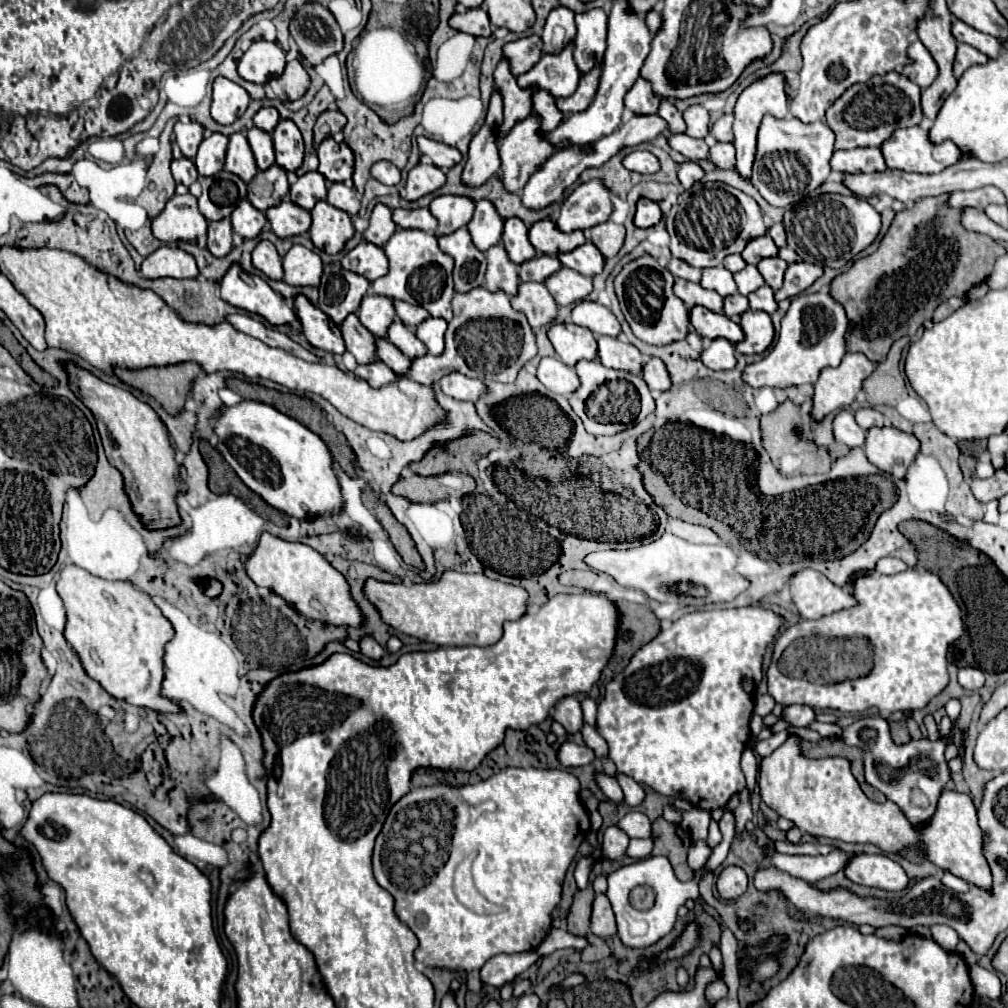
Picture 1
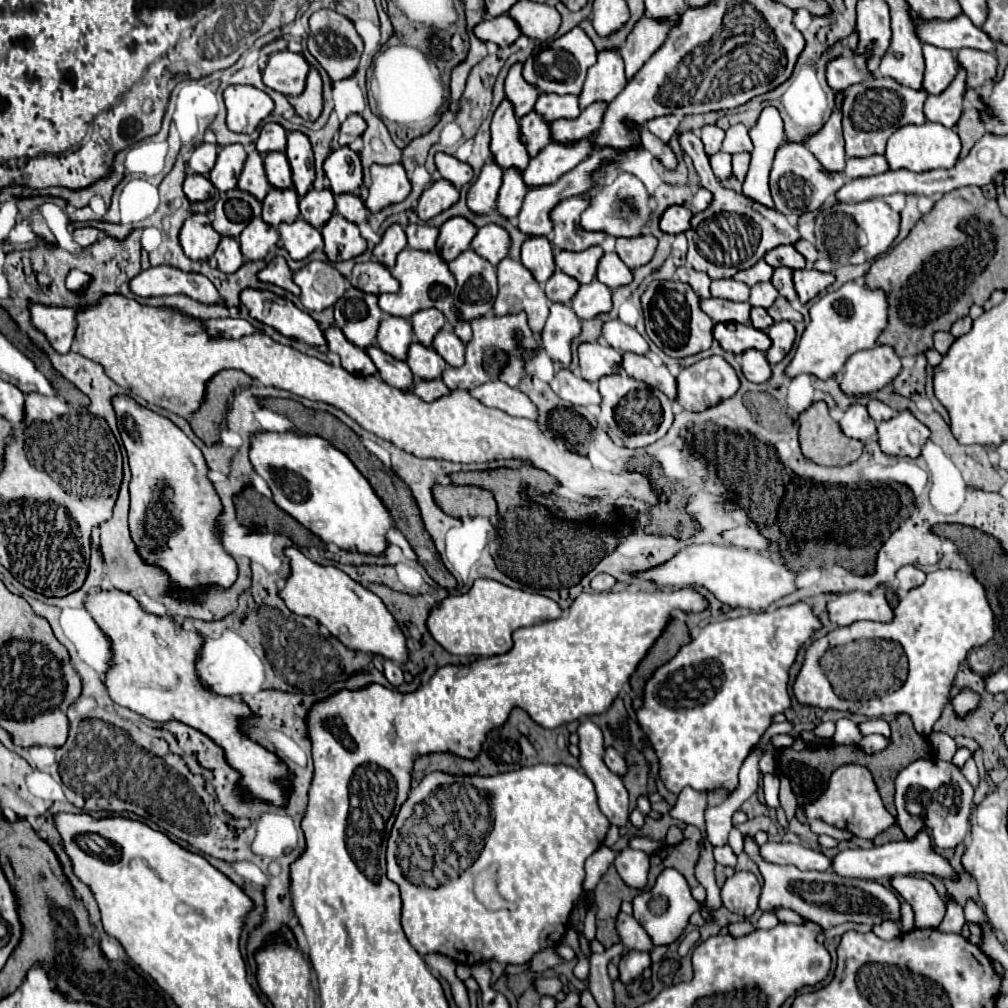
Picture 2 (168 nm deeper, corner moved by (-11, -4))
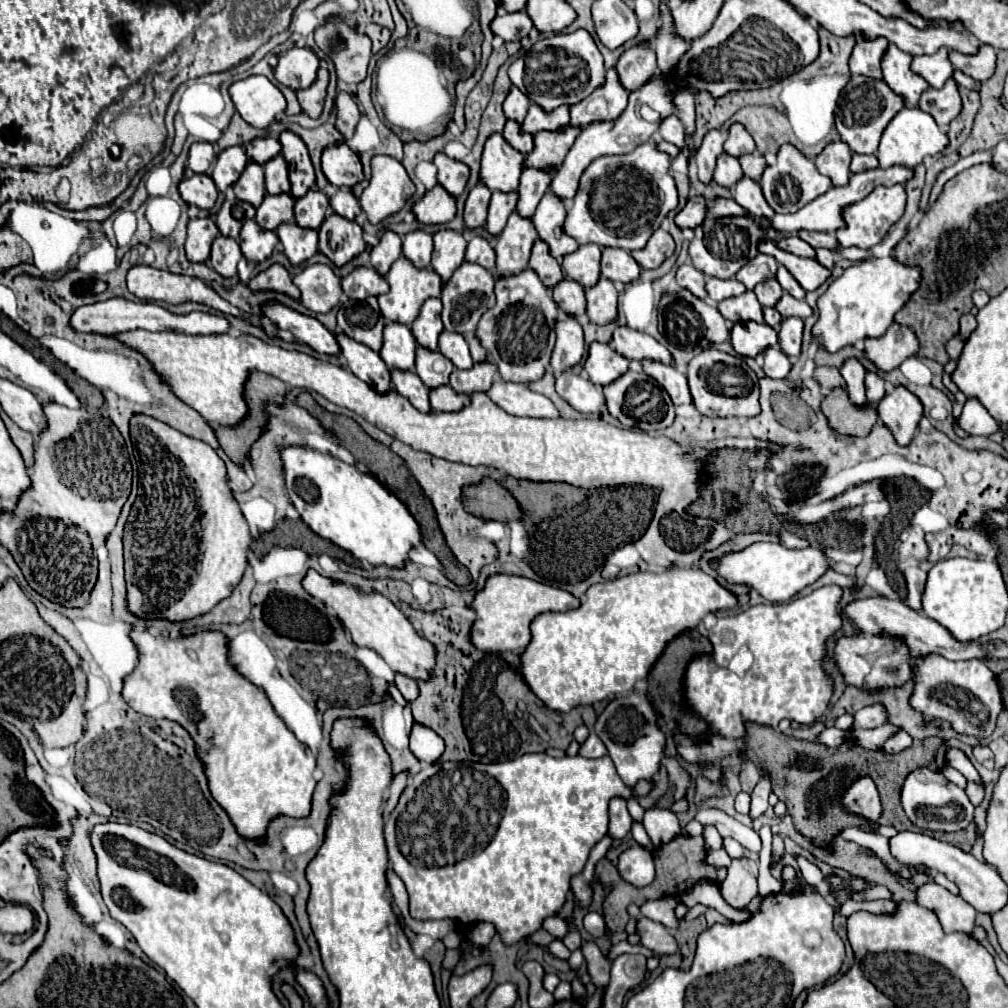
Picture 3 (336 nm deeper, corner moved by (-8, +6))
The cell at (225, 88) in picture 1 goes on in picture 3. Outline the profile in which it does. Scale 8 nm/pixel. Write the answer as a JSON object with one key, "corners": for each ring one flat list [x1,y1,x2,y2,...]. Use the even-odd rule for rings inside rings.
{"corners":[[247,76,229,86,231,100,239,116,255,126,269,126,279,112,285,110,285,98,265,76]]}

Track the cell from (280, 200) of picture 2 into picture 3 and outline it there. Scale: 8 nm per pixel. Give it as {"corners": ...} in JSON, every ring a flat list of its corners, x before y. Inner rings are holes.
{"corners":[[265,194,263,204,257,208,255,222,271,230,283,222,293,222,293,204,295,198,291,194]]}

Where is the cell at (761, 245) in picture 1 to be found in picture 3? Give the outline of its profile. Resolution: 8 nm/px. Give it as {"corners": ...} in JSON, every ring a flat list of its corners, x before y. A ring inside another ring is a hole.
{"corners":[[799,236,781,238,781,240,777,240,777,246,779,246,781,250,785,250,785,252,795,254,795,256,805,256,805,258,813,258,813,256,815,256,815,250,813,250,807,242,799,240]]}

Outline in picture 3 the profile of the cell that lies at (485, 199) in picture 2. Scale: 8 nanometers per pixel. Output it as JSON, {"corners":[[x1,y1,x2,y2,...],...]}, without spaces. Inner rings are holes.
{"corners":[[479,180,465,202,465,224,469,228,477,228,485,222,487,218,487,206,489,206,489,198,491,198,491,190]]}

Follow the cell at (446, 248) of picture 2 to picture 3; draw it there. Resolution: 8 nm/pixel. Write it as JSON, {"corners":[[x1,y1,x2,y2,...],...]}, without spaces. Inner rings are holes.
{"corners":[[439,230,433,238,435,238,435,250,431,268,439,272,443,280,447,280,447,276,451,276,451,272,455,272,455,268,459,268,459,264,465,258,467,240,463,232,457,230]]}

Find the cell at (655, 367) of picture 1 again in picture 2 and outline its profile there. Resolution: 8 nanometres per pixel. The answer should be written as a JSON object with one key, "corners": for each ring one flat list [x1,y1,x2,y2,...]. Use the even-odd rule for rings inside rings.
{"corners":[[710,356,694,366,682,368,678,376,678,404,690,412,702,412,712,406,718,406,718,402,732,398,740,390,740,378,736,370,722,358,722,356]]}

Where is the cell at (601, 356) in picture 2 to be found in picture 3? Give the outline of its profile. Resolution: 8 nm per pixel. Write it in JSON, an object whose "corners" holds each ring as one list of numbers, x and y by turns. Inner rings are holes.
{"corners":[[593,342,589,346,589,356,585,360,585,372,589,374,589,380,593,384,605,386,619,378,623,372,627,372,629,360,619,356,609,348,609,344,603,342]]}

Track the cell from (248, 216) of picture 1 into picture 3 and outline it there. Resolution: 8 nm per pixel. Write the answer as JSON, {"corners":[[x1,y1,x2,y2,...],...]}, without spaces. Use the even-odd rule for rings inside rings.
{"corners":[[247,220,239,234,239,246,247,262,263,262,271,256,277,244,277,234,273,230,263,230,255,220]]}

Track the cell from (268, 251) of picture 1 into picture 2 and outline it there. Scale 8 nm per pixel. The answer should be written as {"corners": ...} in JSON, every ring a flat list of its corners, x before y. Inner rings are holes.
{"corners":[[282,256,274,258,260,274,258,274,258,280,260,282,270,282,270,284,276,284,288,292,292,292,294,296,300,296,300,288,292,282,292,272,286,264,286,260]]}

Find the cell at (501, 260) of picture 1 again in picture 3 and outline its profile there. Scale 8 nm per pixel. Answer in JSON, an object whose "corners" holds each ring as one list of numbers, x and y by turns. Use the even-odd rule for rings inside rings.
{"corners":[[525,268,513,276,499,276,495,280,495,296,497,304,481,316,477,326,481,344,497,364,503,380,521,384,539,380,555,344,553,320,557,316,557,304,551,300,551,290,539,280,535,270]]}

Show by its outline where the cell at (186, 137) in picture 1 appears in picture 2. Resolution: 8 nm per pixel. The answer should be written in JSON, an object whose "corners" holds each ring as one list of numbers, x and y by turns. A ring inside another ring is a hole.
{"corners":[[200,144,194,152,192,152,192,158,188,162,188,166,196,172,196,174,202,174,202,176,208,176,214,162,216,162,216,156,218,156,218,148,214,144]]}

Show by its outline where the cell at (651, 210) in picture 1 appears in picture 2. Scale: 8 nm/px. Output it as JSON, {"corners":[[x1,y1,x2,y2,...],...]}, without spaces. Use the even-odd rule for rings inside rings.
{"corners":[[670,206,660,220,660,228,668,234,686,232,690,228,690,218,692,216,694,214,686,206]]}

